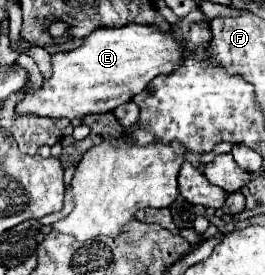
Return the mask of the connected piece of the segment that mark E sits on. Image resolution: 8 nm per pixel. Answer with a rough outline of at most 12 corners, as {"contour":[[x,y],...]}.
{"contour":[[98,28],[52,56],[16,112],[68,120],[130,102],[172,74],[182,40]]}

